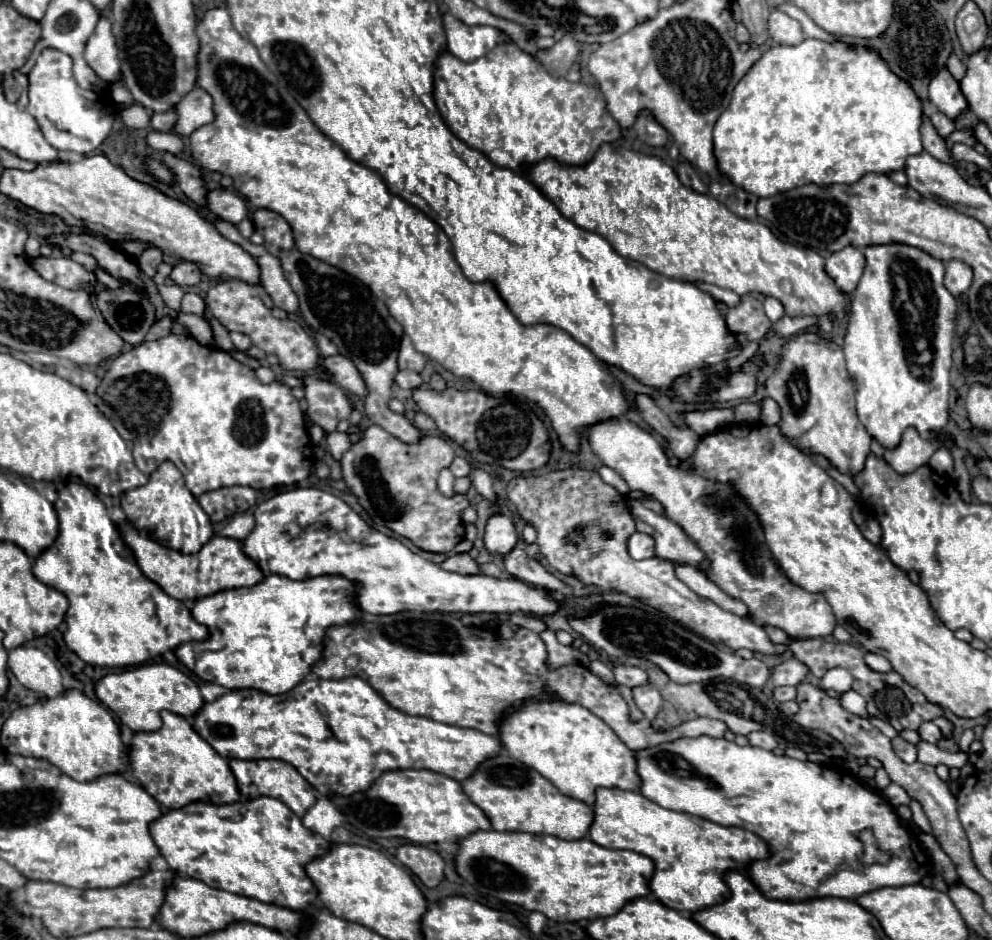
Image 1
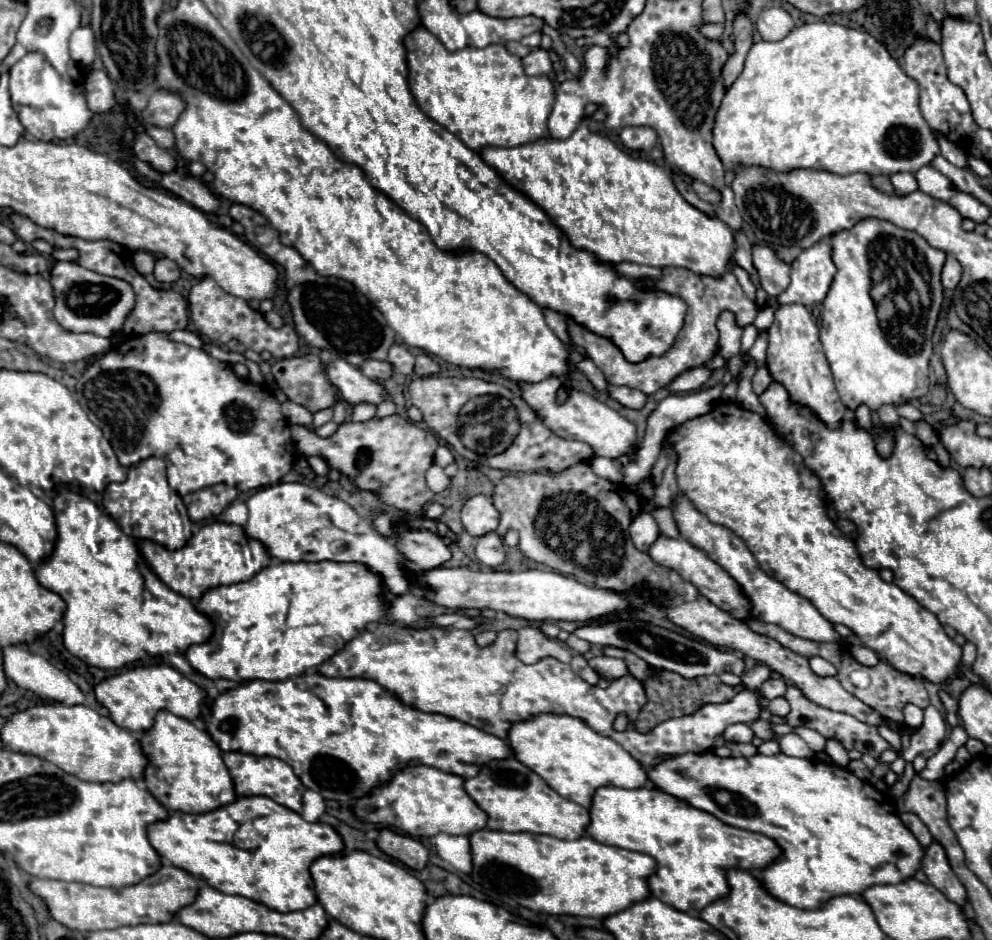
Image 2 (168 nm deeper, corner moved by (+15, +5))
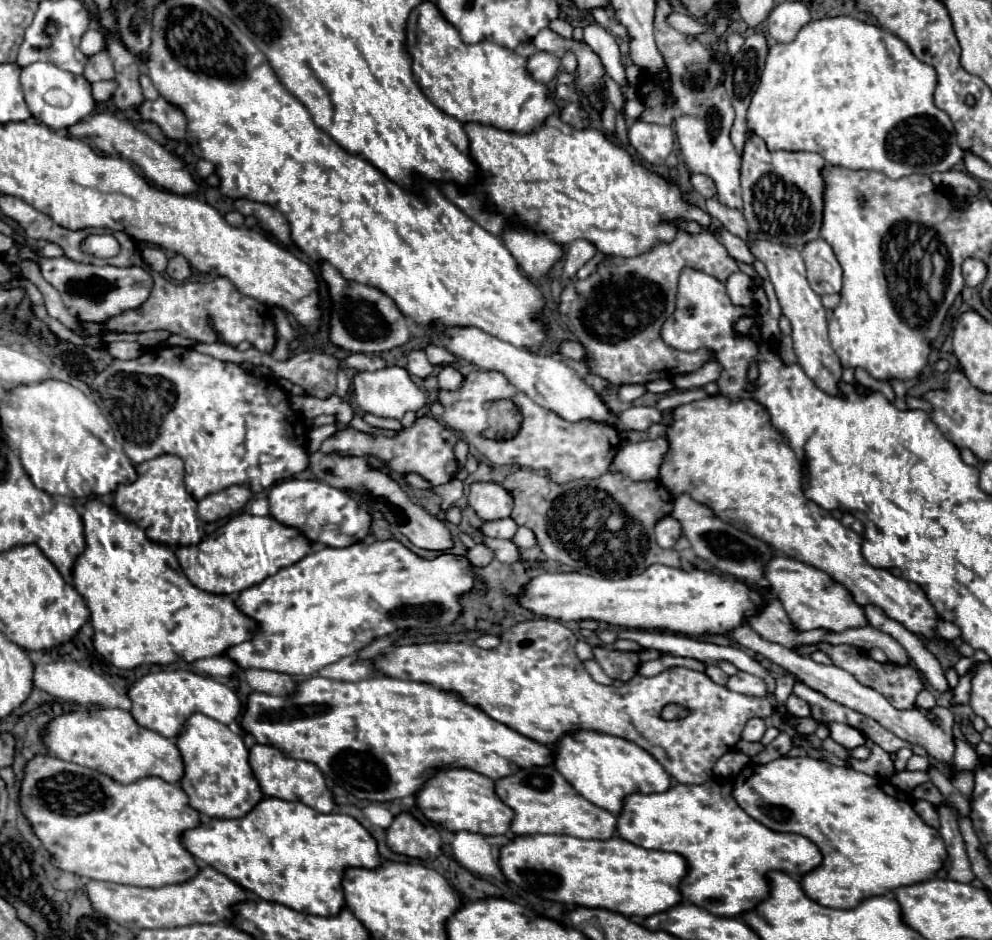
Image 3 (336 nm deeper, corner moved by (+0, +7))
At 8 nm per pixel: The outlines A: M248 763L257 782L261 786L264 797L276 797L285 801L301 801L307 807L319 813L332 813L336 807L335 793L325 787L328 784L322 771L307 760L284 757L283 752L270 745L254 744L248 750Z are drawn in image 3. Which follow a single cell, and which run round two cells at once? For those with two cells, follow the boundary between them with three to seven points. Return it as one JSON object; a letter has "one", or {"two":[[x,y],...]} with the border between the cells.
{"A":"one"}

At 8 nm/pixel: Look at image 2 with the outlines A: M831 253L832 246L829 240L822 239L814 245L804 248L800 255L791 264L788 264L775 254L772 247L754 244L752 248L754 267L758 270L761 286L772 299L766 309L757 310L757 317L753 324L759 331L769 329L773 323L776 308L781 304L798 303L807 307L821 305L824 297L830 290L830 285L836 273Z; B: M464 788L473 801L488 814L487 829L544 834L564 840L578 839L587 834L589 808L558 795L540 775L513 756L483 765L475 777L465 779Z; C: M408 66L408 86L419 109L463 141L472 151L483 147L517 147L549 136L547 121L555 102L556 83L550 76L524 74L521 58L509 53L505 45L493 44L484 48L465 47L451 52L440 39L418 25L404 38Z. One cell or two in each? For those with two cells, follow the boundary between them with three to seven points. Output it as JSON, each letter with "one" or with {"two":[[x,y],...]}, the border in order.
{"A":{"two":[[789,264],[788,283],[772,299]]},"B":"one","C":"one"}

